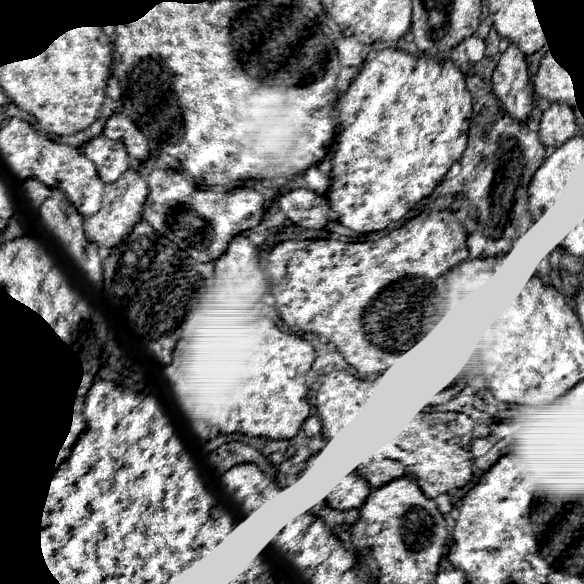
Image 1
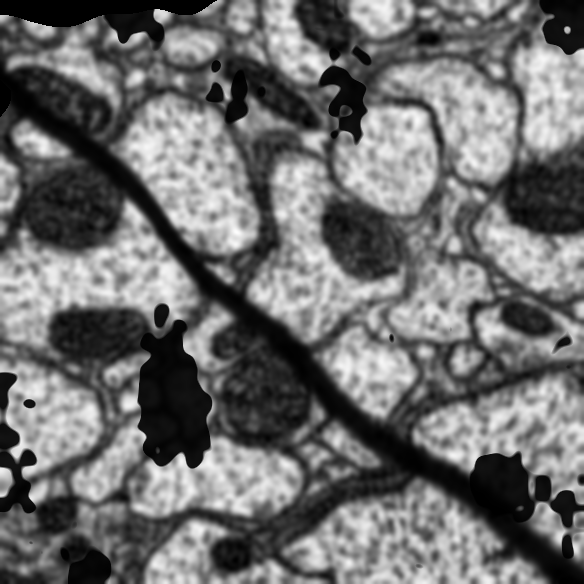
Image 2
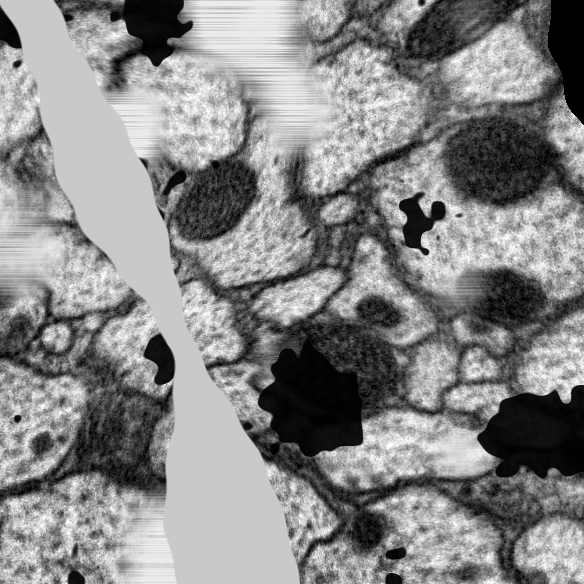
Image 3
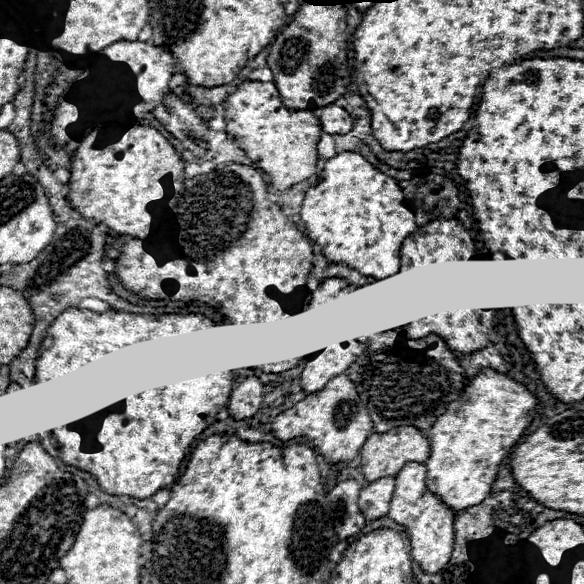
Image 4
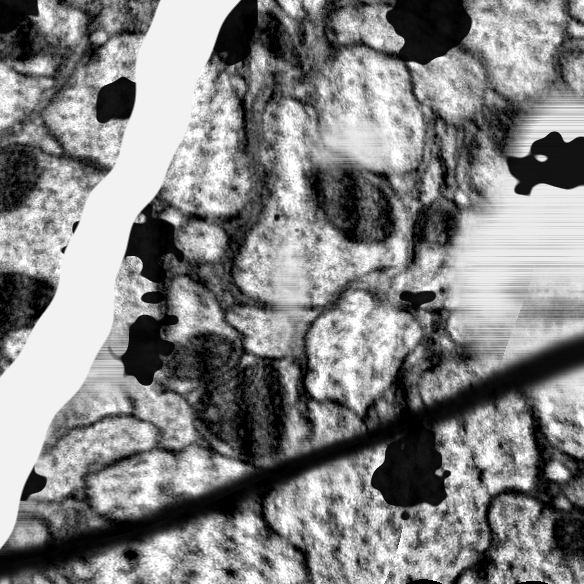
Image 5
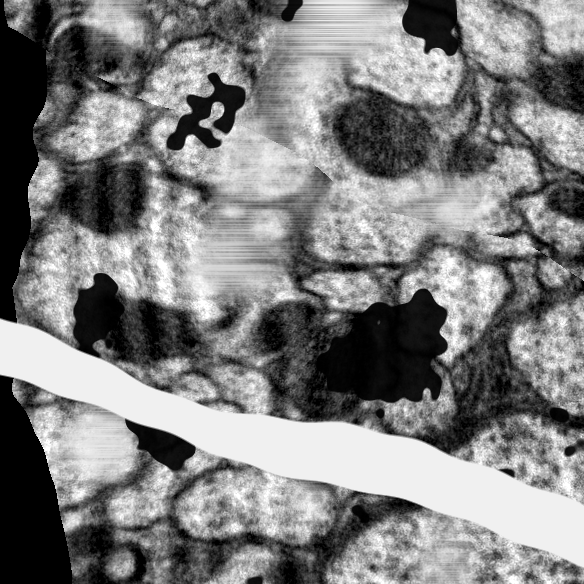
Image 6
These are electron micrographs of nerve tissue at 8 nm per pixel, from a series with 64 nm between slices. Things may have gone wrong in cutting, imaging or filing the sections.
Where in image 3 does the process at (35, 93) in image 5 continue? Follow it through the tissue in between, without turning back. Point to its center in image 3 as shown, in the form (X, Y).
(501, 66)

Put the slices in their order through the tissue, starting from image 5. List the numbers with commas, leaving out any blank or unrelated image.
5, 6, 1, 2, 3, 4

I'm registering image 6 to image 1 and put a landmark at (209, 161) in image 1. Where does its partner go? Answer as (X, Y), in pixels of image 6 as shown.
(214, 298)

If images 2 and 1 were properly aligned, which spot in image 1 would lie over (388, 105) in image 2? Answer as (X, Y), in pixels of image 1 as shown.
(580, 331)

